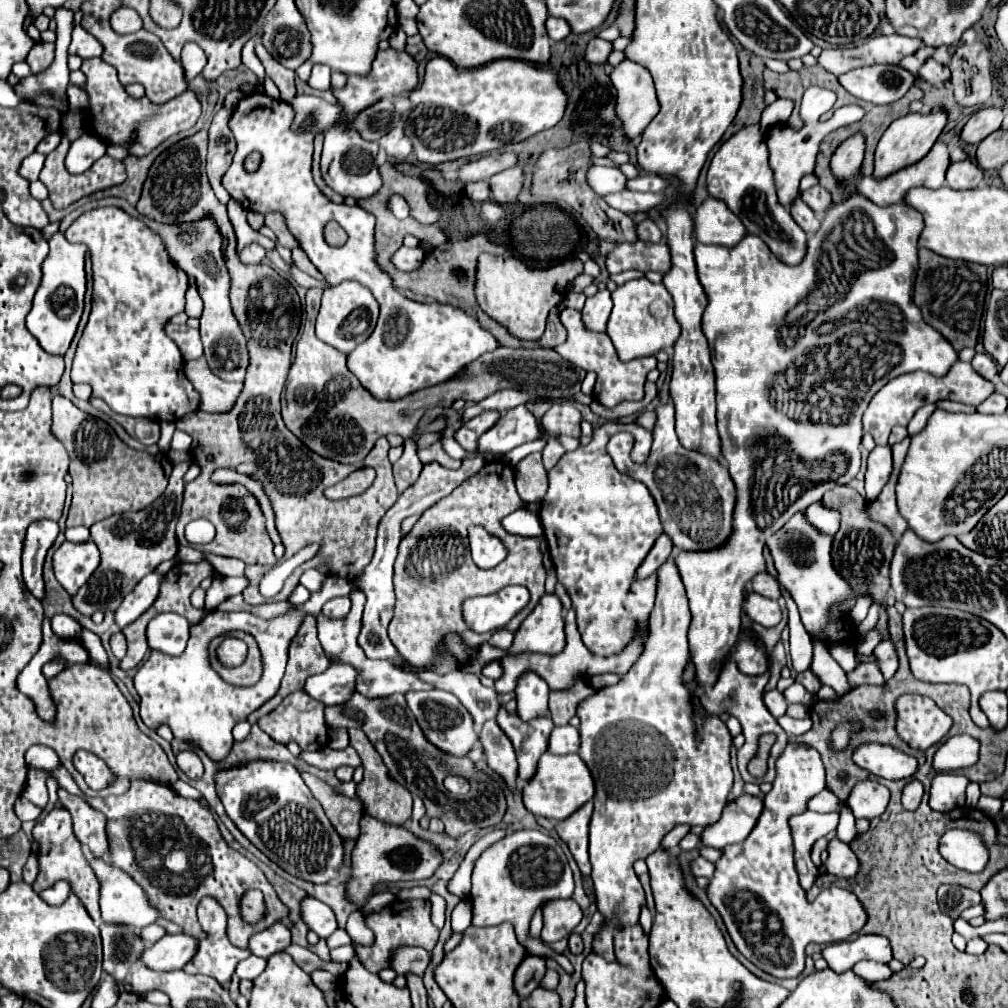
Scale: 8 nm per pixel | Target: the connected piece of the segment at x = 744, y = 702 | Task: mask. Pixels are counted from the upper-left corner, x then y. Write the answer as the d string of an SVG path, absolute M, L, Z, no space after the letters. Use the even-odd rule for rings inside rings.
M726 663L724 665L724 671L720 673L720 679L716 681L716 687L712 687L708 691L708 695L704 695L702 703L704 703L704 709L708 709L710 713L724 713L728 711L730 715L738 717L738 721L742 723L742 734L746 737L746 743L738 749L738 769L742 779L746 783L764 783L764 781L774 781L774 761L778 759L778 755L784 751L786 743L788 743L788 735L784 733L784 729L776 723L776 719L770 715L770 711L766 709L764 701L762 701L762 693L764 693L764 685L768 681L768 673L764 675L758 675L758 677L744 677L738 669L736 669L736 663ZM764 733L774 733L776 735L776 743L772 745L770 749L770 759L768 759L768 773L762 777L762 779L756 779L748 773L746 765L748 761L754 757L756 753L756 747L758 747L758 737L764 735Z

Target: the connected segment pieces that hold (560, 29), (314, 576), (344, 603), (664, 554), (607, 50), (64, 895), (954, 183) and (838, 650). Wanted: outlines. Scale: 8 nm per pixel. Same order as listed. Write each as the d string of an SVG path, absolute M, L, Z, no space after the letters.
M548 17L546 29L548 29L550 39L554 39L554 41L560 41L570 33L570 25L564 19L558 19L558 17Z
M306 571L304 575L302 575L302 579L300 579L300 583L310 591L310 593L314 593L314 591L318 591L320 587L322 587L322 581L324 581L324 575L320 573L320 571Z
M336 597L336 599L330 599L324 607L322 607L322 613L326 617L346 617L350 611L350 597Z
M660 535L660 539L654 543L654 547L650 549L650 553L646 555L644 563L638 567L636 571L636 579L646 579L652 571L656 571L662 563L666 563L670 559L672 553L672 541L668 539L668 535Z
M594 37L586 47L586 59L590 63L604 63L610 53L612 53L612 41L600 37Z
M60 880L52 885L52 887L44 889L44 891L40 893L40 897L42 897L48 905L58 906L68 899L68 893L70 893L68 882Z
M974 161L952 163L946 175L946 185L952 189L974 189L982 183L984 173Z
M850 643L850 645L842 645L842 647L834 647L832 651L832 657L840 663L840 667L846 671L846 673L850 673L850 671L854 671L856 669L856 651L854 651L854 643Z

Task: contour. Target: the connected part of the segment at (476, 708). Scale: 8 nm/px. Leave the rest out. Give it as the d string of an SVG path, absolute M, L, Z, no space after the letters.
M450 671L446 675L436 673L422 673L424 681L432 683L436 689L444 689L452 695L456 695L472 713L474 717L474 730L479 733L480 727L488 719L496 719L500 711L498 693L494 689L488 689L480 683L478 675L464 673L464 671Z

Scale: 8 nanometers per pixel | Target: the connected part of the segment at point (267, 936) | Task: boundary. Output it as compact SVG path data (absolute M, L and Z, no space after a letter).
M276 923L250 939L250 947L254 947L252 955L258 955L262 959L268 959L274 953L284 951L288 945L290 945L290 929L282 923Z

